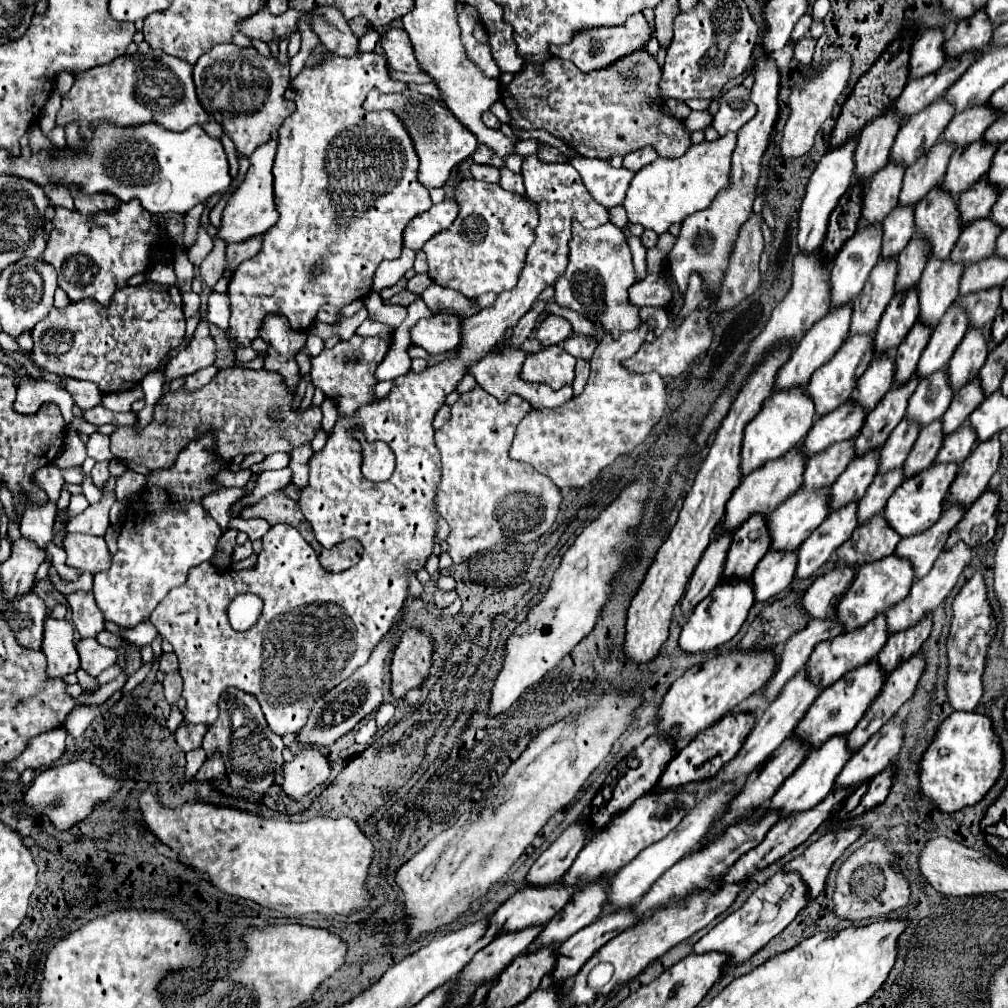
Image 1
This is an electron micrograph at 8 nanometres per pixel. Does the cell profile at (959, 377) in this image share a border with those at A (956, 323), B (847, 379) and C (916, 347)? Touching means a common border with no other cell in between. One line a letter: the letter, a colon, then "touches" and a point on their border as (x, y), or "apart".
A: touches (956, 347)
B: apart
C: apart

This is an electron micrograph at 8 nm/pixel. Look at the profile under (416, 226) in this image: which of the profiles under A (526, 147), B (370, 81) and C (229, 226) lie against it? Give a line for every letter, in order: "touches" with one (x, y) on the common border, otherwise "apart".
A: apart
B: touches (409, 222)
C: apart

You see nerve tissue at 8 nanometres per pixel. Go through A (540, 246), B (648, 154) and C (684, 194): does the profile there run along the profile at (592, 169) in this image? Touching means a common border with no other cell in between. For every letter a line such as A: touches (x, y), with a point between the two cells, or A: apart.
A: touches (585, 186)
B: touches (628, 169)
C: touches (627, 189)

